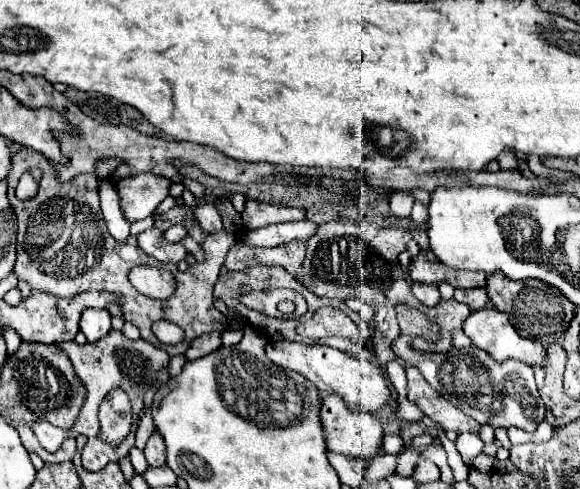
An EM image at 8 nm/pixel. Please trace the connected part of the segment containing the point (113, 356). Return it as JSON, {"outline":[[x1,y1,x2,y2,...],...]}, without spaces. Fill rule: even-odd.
{"outline":[[110,329,110,333,100,339,96,345,76,345,74,341,68,341,68,343,62,343,62,349,68,353,74,369,78,371,78,377,82,381,82,385,86,385,86,399,84,399,84,405,74,421,74,425,70,429,62,429,62,427,55,427,46,419,38,419,32,429,40,441,40,445,50,451,50,453,56,453,60,449,60,445,64,443,64,439,68,437,76,437,80,433,84,433,88,437,88,443,86,443,86,451,84,451,84,457,82,457,82,465,88,469,88,471,100,471,106,463,110,461,120,461,122,457,128,455,128,451,134,447,134,433,136,433,136,421,132,423,132,429,130,429,130,435,120,443,120,445,108,445,106,441,100,439,100,423,98,423,98,405,100,401,104,399,104,395,114,389,114,387,122,387,128,397,130,397,130,403,132,403,132,413,134,417,138,419,138,413,142,409,142,397,146,393,146,389,150,389,156,381,156,373,158,369,166,367,168,361,170,361,170,355,164,353,162,349,156,349,154,345,148,345,144,343,142,339,138,341,130,341,126,339,120,331,116,329]]}

